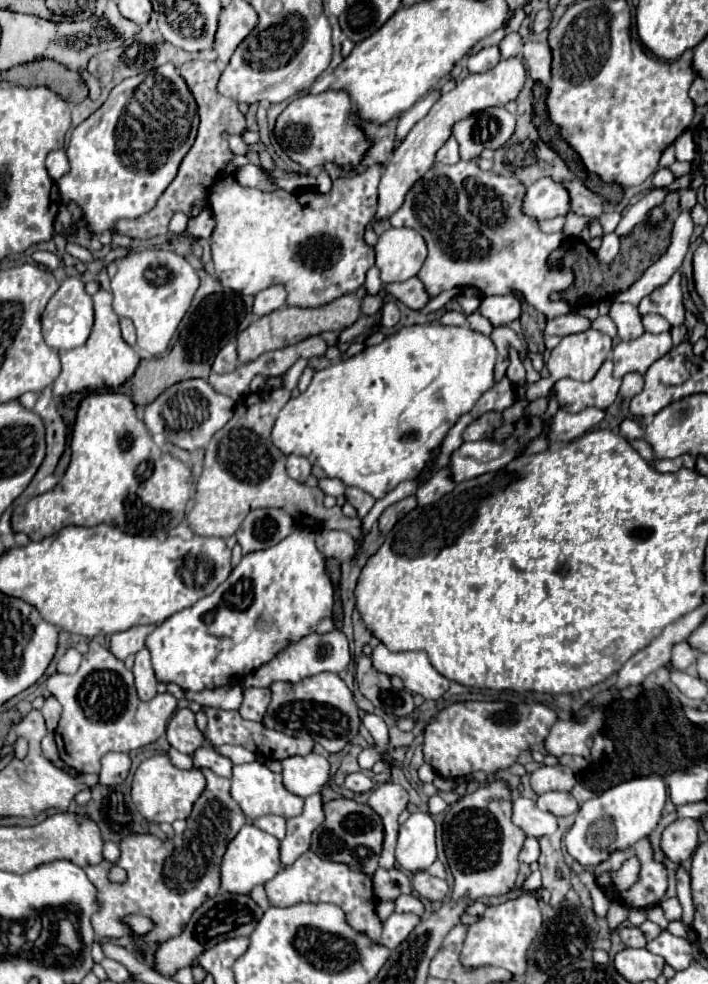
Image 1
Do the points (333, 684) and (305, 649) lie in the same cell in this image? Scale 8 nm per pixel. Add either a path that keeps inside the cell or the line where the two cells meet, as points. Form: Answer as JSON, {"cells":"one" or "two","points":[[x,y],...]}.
{"cells":"two","points":[[270,688],[272,684],[277,684],[279,681],[300,684],[301,681],[317,676],[319,673],[331,672],[340,674]]}

